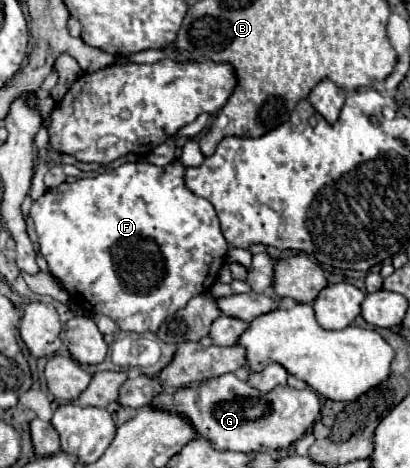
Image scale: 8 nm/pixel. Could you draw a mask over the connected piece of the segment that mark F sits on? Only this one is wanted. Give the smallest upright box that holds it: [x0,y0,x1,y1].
[30,159,228,333]

